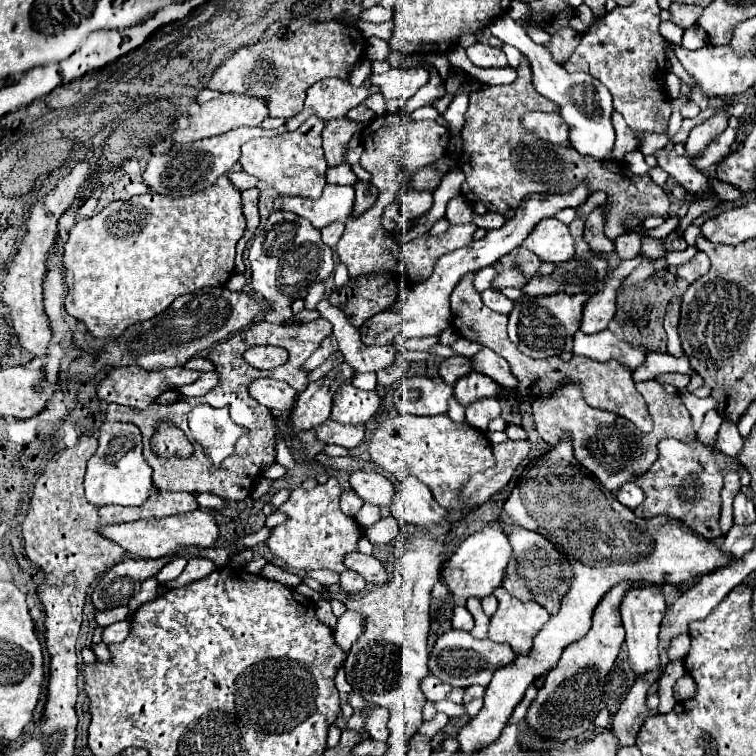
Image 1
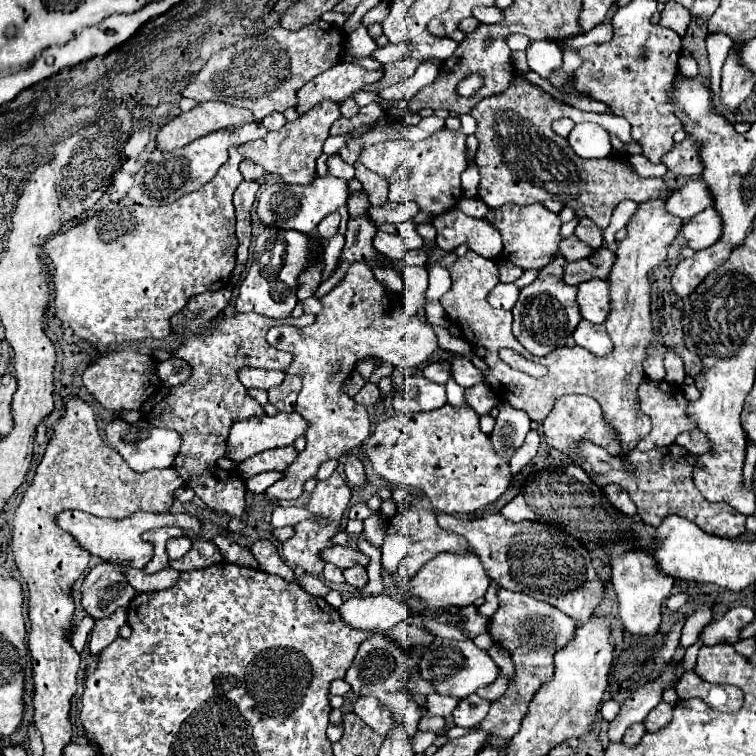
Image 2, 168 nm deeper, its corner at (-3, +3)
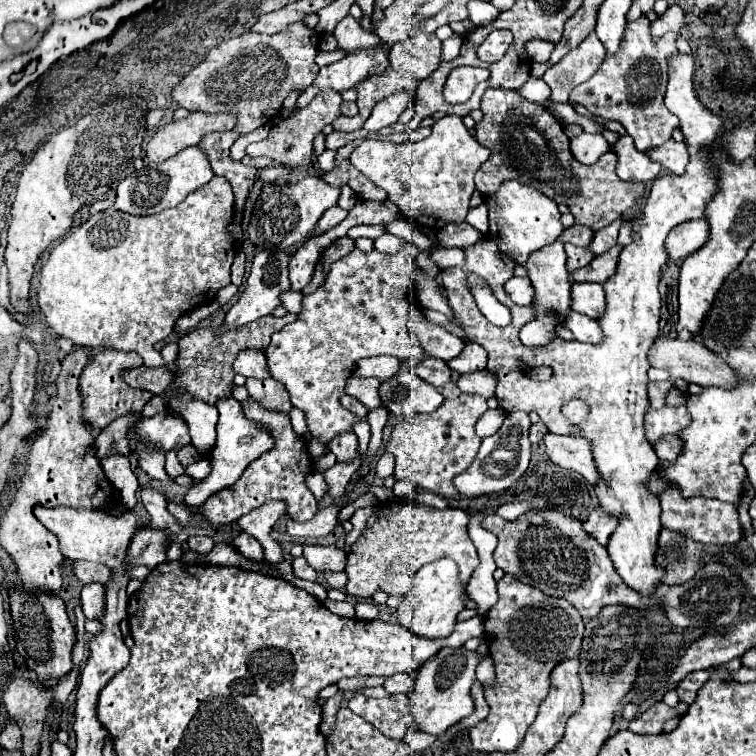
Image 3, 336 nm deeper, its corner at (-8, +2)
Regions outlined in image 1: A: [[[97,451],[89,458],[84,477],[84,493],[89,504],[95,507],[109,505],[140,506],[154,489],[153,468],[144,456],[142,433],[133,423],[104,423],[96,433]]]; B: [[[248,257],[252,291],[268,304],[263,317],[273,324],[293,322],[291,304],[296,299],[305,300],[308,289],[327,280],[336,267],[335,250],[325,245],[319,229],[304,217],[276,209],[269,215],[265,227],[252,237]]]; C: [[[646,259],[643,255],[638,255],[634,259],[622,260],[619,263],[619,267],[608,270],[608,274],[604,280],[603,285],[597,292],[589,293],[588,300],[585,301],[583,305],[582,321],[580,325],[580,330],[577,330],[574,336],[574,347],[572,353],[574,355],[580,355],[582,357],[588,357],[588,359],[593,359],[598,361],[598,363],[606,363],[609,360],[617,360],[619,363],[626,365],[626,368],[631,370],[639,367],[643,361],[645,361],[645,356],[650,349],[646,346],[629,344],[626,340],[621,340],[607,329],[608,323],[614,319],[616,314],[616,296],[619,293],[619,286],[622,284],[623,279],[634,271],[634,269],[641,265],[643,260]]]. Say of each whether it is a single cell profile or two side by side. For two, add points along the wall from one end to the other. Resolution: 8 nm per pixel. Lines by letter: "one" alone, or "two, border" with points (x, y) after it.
A: one
B: one
C: two, border (606, 329), (599, 330), (596, 333), (580, 330)

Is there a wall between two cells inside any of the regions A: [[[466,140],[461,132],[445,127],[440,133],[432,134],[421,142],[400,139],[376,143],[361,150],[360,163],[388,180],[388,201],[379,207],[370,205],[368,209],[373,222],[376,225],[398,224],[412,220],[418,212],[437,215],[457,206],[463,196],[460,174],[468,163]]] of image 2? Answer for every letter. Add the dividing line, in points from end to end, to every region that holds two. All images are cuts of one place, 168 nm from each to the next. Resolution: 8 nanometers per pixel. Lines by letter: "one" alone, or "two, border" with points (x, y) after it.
A: two, border (388, 201), (395, 203), (413, 201), (421, 211)

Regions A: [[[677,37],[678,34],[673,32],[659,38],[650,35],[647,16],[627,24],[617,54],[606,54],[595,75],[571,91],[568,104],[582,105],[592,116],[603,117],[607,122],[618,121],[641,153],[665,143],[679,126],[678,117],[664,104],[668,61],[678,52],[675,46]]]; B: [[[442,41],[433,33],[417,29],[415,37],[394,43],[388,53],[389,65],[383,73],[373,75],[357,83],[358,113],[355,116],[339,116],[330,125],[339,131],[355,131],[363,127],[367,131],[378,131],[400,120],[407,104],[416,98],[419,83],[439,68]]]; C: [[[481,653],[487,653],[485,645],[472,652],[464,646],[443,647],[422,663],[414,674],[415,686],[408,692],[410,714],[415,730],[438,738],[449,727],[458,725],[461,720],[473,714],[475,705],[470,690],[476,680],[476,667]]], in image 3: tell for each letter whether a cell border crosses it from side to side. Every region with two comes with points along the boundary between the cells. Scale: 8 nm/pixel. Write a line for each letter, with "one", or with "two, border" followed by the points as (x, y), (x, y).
A: one
B: two, border (412, 99), (404, 90), (387, 95), (372, 109), (362, 123), (362, 126)
C: one

